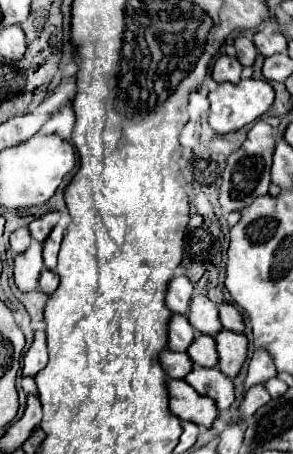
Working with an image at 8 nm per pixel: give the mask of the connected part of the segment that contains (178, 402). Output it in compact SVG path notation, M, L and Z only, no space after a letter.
M167 380L169 392L169 410L181 420L191 420L199 426L209 428L217 416L217 406L211 398L201 396L185 380Z

